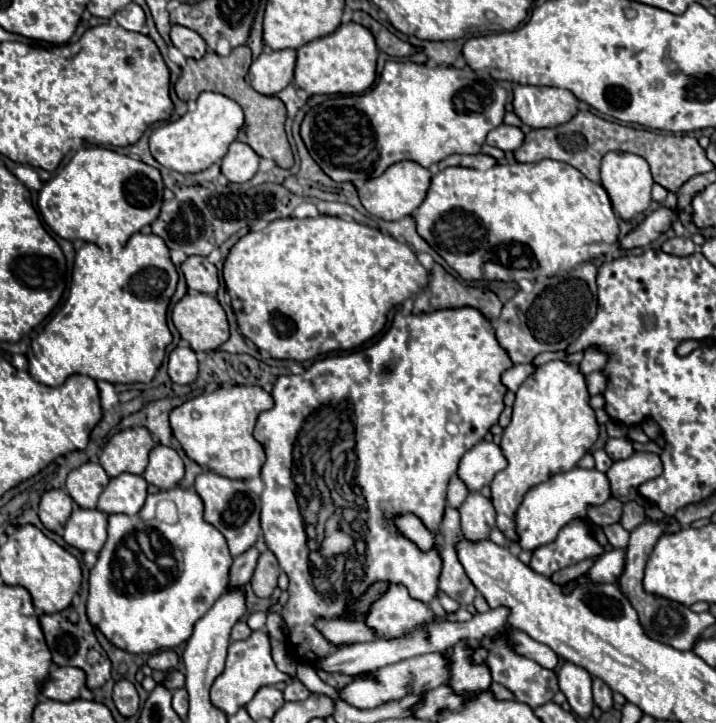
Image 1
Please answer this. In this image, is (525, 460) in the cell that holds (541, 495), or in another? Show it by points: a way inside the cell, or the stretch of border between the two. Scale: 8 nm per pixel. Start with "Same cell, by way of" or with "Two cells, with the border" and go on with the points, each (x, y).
Two cells, with the border (515, 545), (519, 540), (518, 533), (516, 532), (516, 512), (524, 501), (524, 496), (532, 488), (548, 481), (554, 474), (567, 472), (578, 465)

